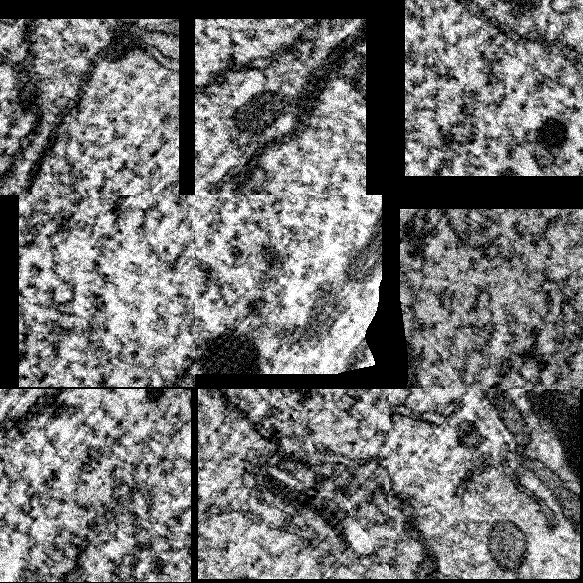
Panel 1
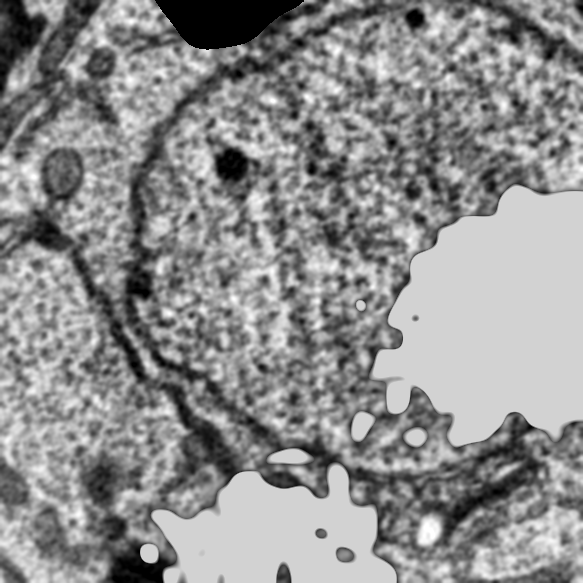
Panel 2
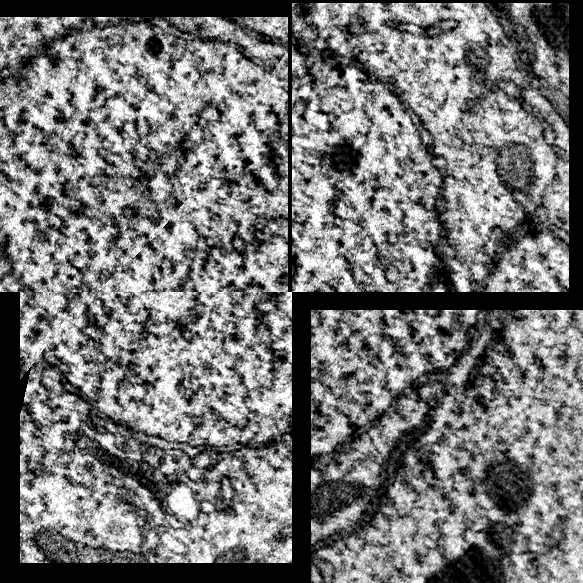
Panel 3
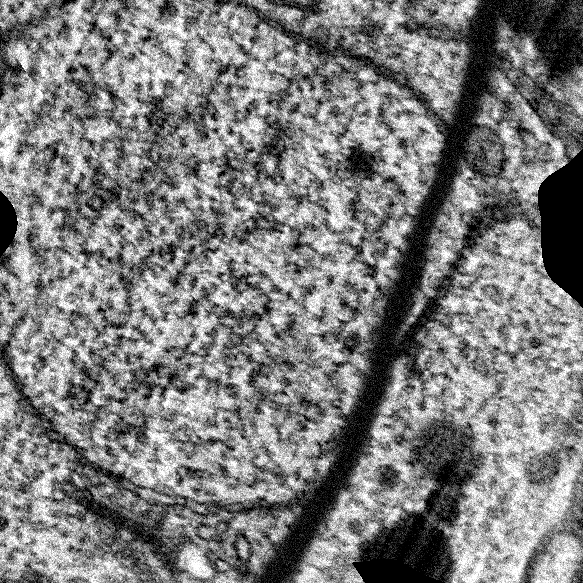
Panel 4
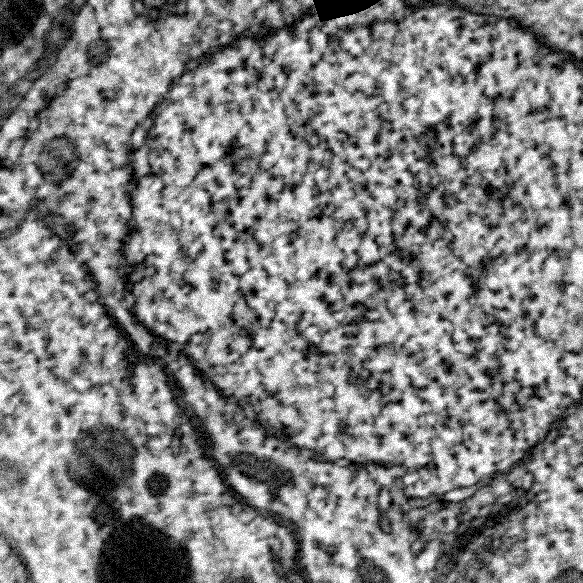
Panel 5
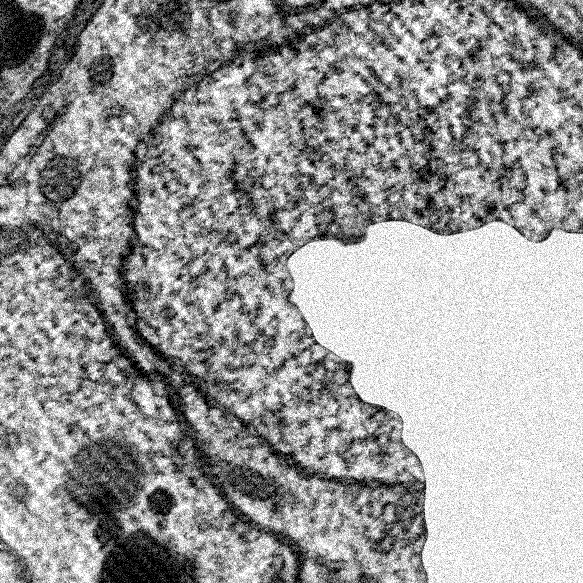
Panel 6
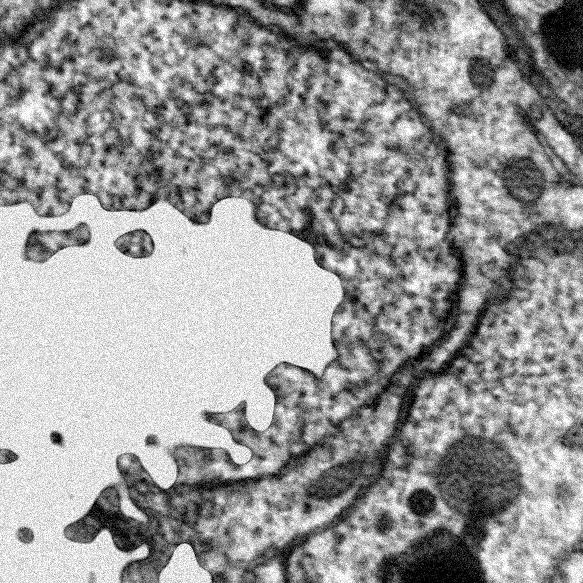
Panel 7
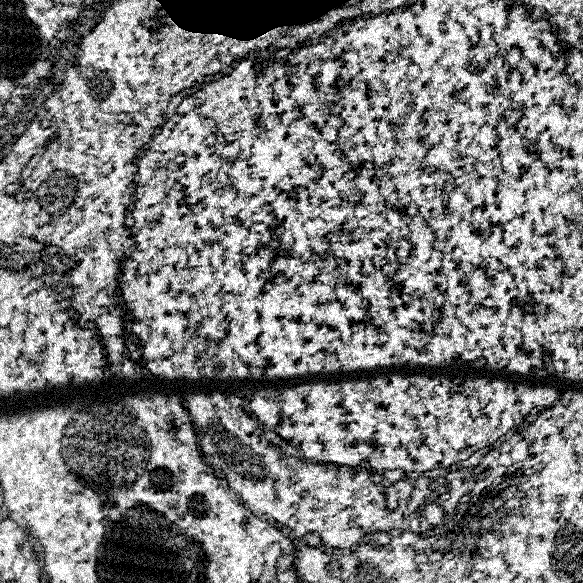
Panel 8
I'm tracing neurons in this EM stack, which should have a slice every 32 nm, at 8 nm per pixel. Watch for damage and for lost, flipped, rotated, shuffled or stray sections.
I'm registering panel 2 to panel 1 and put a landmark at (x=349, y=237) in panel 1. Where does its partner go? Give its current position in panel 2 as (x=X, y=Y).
(x=22, y=458)

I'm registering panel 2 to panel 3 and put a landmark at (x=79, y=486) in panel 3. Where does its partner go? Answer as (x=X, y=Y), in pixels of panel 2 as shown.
(x=532, y=517)

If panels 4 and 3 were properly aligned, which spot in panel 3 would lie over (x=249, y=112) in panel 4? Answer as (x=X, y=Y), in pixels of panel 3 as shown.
(x=248, y=125)

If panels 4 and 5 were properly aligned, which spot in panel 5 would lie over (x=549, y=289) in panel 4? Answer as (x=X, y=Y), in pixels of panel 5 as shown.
(x=3, y=292)

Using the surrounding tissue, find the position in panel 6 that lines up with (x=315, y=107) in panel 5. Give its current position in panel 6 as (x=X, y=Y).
(x=318, y=125)

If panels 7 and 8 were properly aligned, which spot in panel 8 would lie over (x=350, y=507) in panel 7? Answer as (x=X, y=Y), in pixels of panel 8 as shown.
(x=232, y=491)

